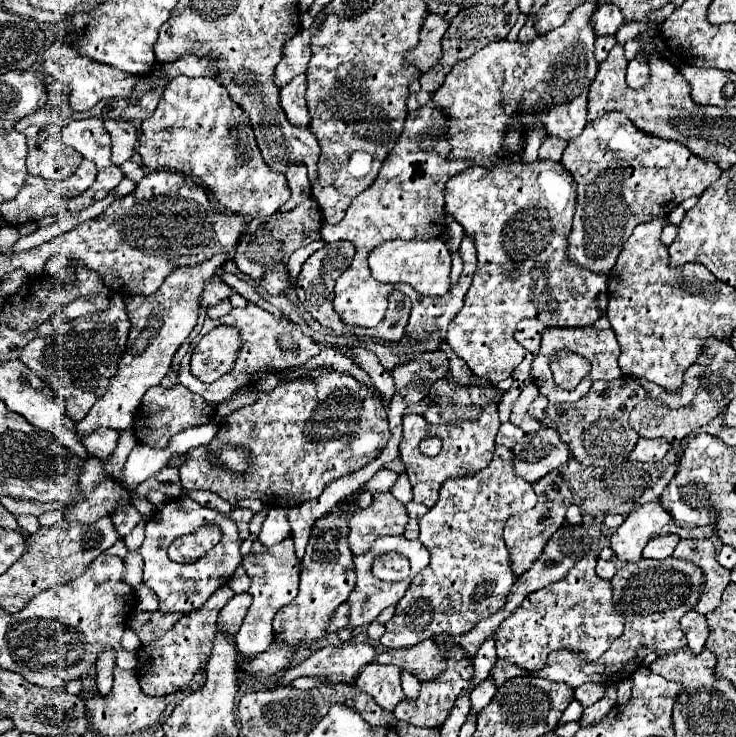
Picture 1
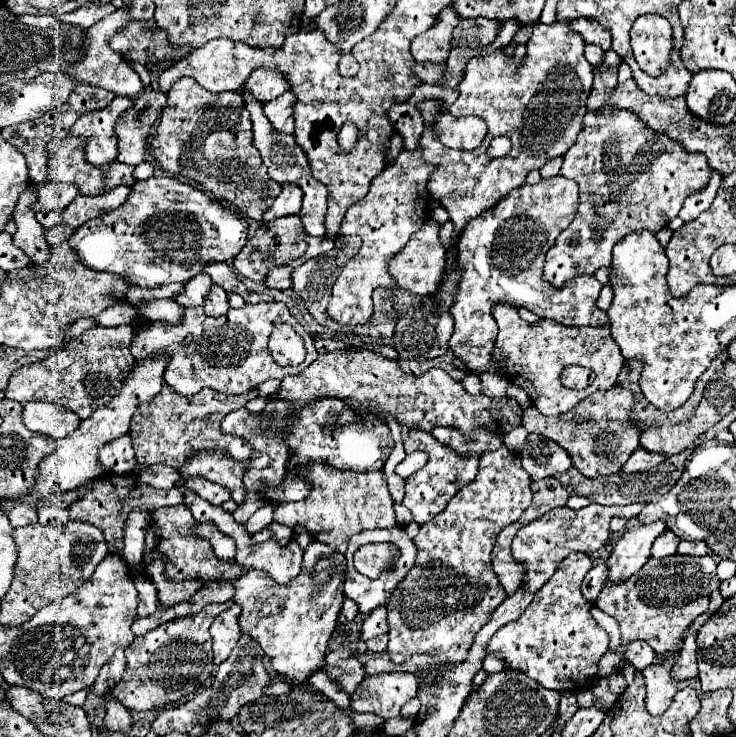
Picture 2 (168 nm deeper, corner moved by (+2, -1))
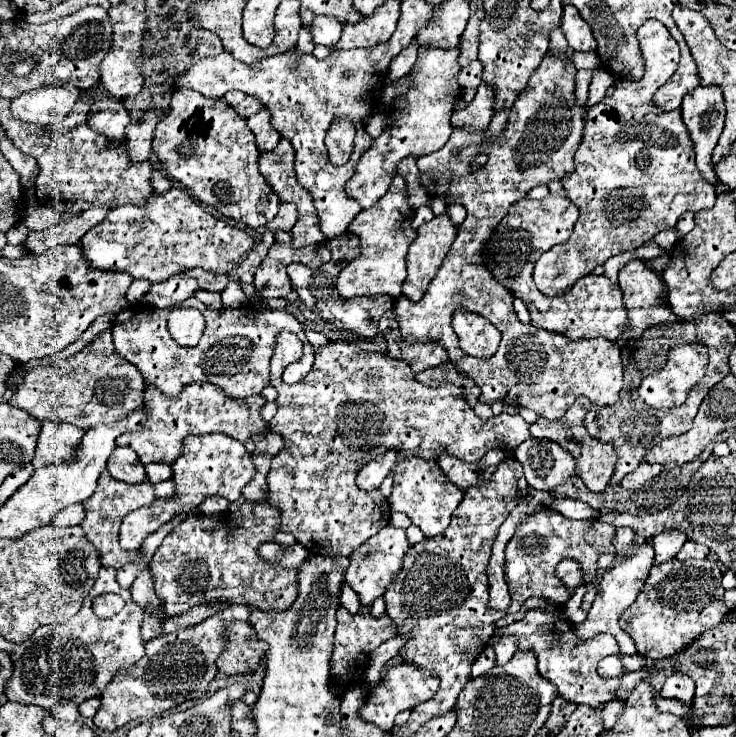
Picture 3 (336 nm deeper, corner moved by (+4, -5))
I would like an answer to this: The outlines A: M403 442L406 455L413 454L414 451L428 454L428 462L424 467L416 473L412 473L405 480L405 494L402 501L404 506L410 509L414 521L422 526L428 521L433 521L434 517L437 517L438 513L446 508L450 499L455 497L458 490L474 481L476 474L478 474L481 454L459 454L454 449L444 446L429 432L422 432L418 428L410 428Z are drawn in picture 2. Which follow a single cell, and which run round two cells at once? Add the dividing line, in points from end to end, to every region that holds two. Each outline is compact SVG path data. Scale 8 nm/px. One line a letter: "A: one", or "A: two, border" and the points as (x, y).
A: one

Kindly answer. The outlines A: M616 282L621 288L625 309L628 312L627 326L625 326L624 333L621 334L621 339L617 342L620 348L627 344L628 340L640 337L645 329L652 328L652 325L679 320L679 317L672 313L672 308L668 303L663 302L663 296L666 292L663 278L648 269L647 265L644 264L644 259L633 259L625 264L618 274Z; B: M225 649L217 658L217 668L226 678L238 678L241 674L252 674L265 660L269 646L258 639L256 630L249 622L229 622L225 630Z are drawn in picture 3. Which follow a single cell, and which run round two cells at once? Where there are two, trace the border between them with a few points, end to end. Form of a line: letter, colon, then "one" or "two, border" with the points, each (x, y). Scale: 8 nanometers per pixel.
A: one
B: one

